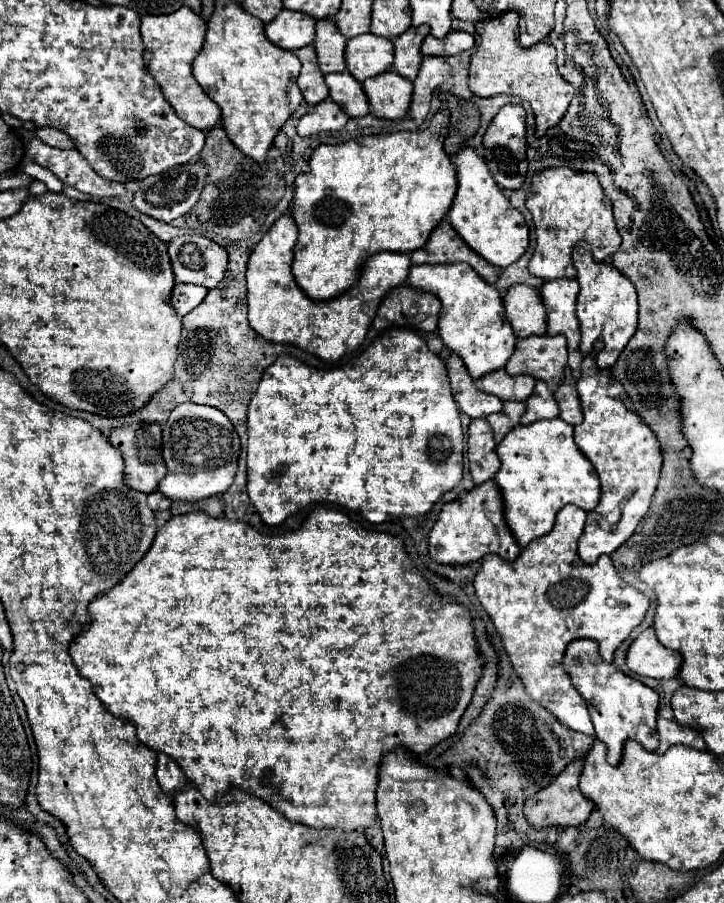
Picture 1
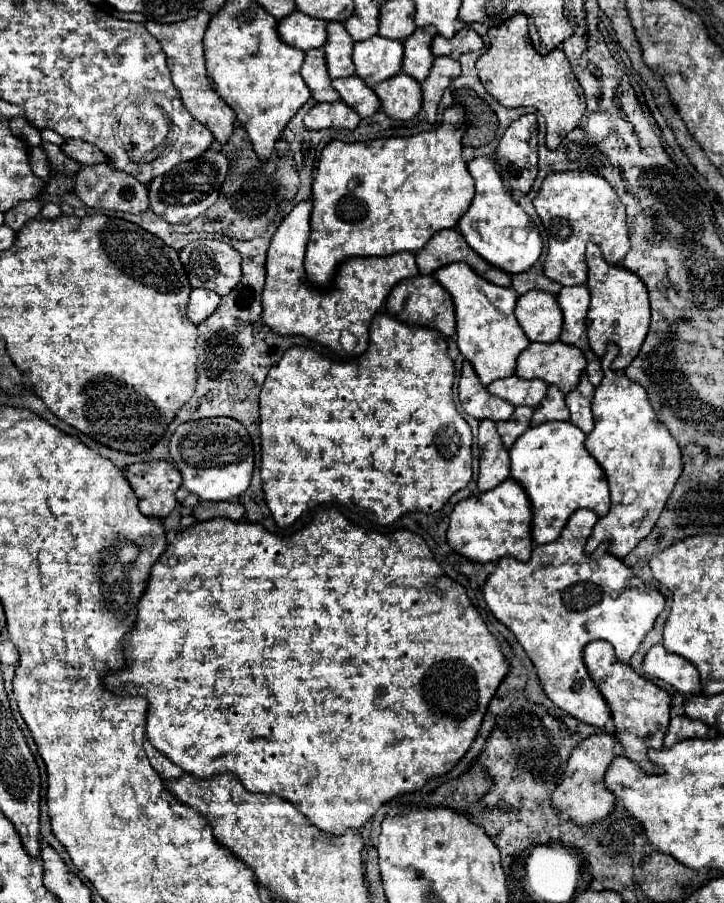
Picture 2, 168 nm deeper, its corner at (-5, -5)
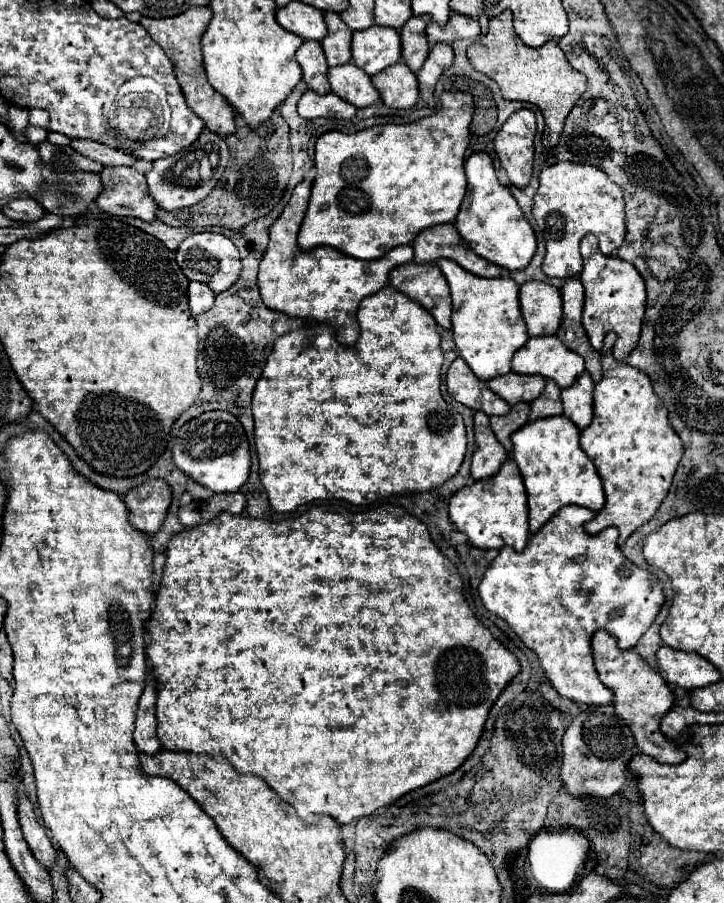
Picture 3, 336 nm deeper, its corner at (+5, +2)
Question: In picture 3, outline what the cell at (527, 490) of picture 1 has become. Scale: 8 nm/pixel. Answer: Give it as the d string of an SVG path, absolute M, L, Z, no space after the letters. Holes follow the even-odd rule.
M565 415L543 417L525 423L511 435L513 451L511 459L517 463L529 503L529 527L537 533L561 507L581 505L591 511L599 511L605 503L601 477L593 461L579 447L579 429Z

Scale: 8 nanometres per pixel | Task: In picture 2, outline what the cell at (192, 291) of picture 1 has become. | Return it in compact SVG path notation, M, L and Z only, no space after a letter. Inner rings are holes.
M193 288L191 292L191 298L189 298L189 306L187 306L187 316L193 324L199 324L203 322L205 318L209 318L217 306L221 302L221 296L211 292L211 290L205 290L205 288Z

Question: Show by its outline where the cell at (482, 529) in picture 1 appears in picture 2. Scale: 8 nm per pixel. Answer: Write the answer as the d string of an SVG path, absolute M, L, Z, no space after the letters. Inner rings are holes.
M507 478L497 488L469 496L461 500L451 514L449 530L447 530L449 546L467 556L469 560L479 562L497 562L503 556L513 556L521 562L531 558L533 542L531 542L531 502L523 494L523 488L513 478Z

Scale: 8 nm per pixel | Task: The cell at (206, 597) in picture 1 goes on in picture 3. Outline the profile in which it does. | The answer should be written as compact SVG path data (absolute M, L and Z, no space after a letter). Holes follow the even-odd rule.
M335 503L335 505L317 505L311 507L307 513L303 513L294 520L286 520L282 522L261 521L261 519L253 519L253 517L241 517L241 515L229 515L229 513L221 513L215 521L211 523L201 523L193 529L185 529L181 533L175 533L169 543L167 543L167 563L163 567L163 577L155 595L155 607L151 611L151 617L145 621L145 657L147 657L147 669L149 673L157 675L155 677L155 687L157 687L157 739L161 741L161 745L169 751L189 751L189 753L205 753L211 757L227 757L227 761L233 765L233 769L237 769L237 773L251 773L251 775L259 775L269 787L273 787L277 791L277 795L287 801L289 805L295 807L297 815L307 821L307 823L315 823L317 815L331 815L337 819L339 825L351 823L353 819L365 817L367 813L377 811L379 807L397 801L399 797L403 797L405 793L419 789L443 775L453 773L475 749L487 713L491 709L491 705L495 703L495 699L499 697L499 693L505 689L505 685L519 673L519 661L517 657L505 649L491 633L489 629L485 629L473 615L471 609L467 609L467 601L463 597L463 581L455 569L455 565L441 555L441 551L437 549L437 545L431 541L427 527L413 515L409 515L407 511L403 511L401 507L379 507L379 509L367 509L367 511L355 511L347 505Z

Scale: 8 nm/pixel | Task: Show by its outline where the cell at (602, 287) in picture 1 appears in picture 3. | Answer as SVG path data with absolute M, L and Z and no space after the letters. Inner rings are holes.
M587 233L581 239L581 257L583 257L583 271L579 279L585 287L585 307L583 307L583 319L581 319L583 329L597 351L603 345L605 333L615 331L617 341L613 347L613 357L617 361L625 361L625 357L637 345L637 339L641 333L641 321L645 313L645 283L639 271L631 263L619 257L603 255L597 247L597 237L593 233Z

